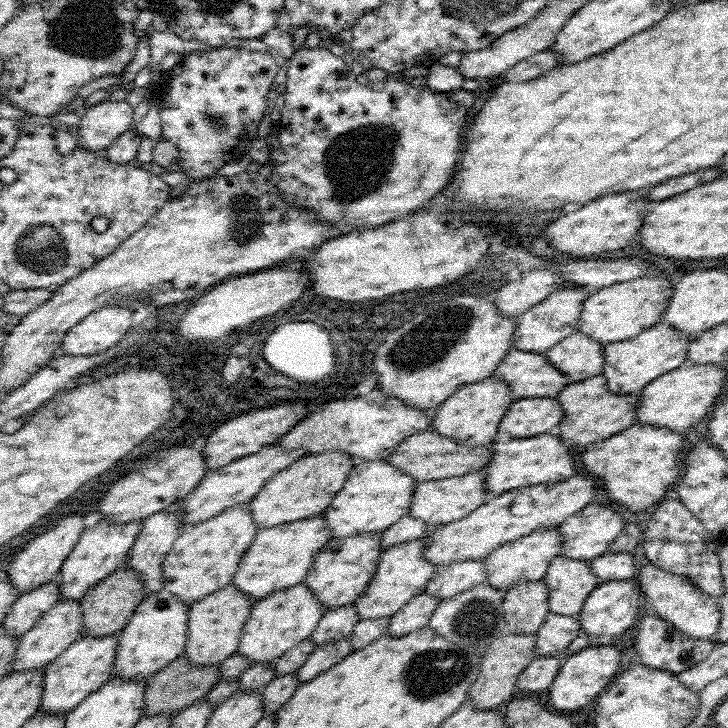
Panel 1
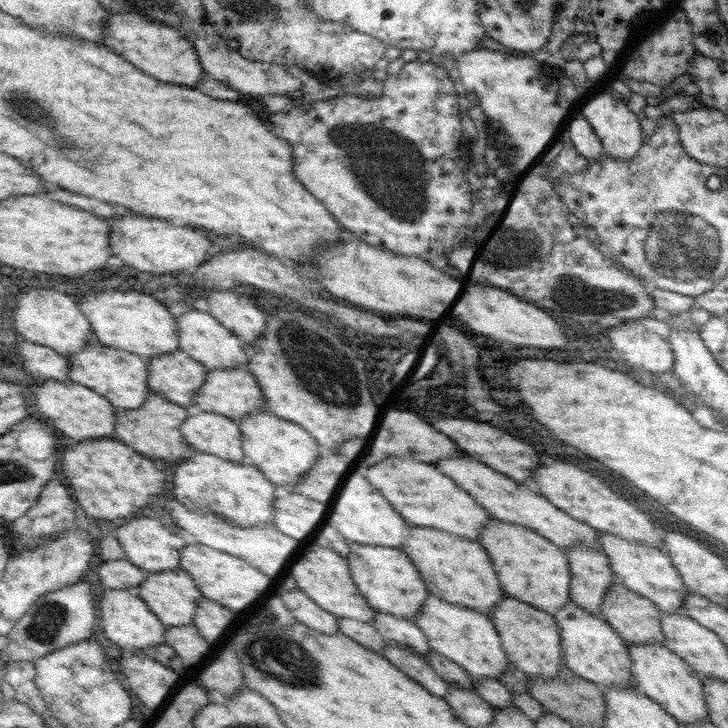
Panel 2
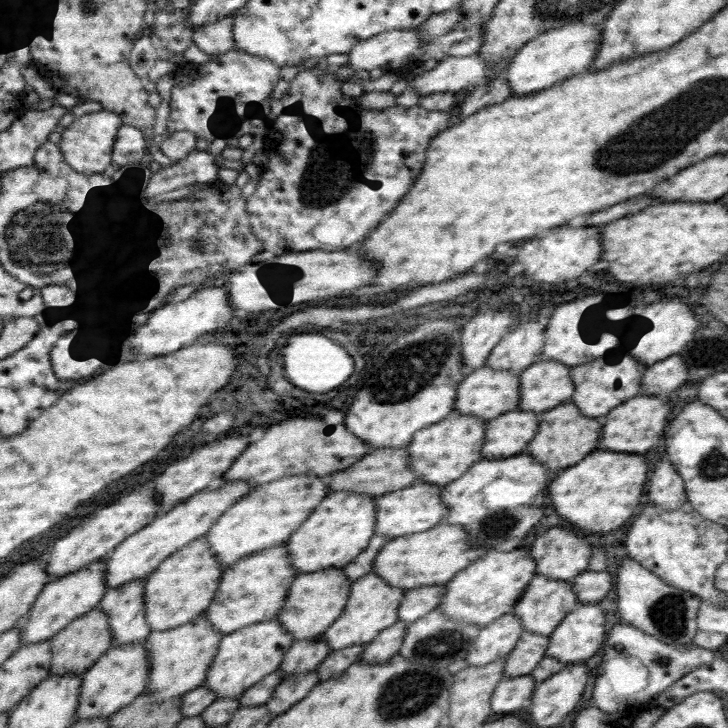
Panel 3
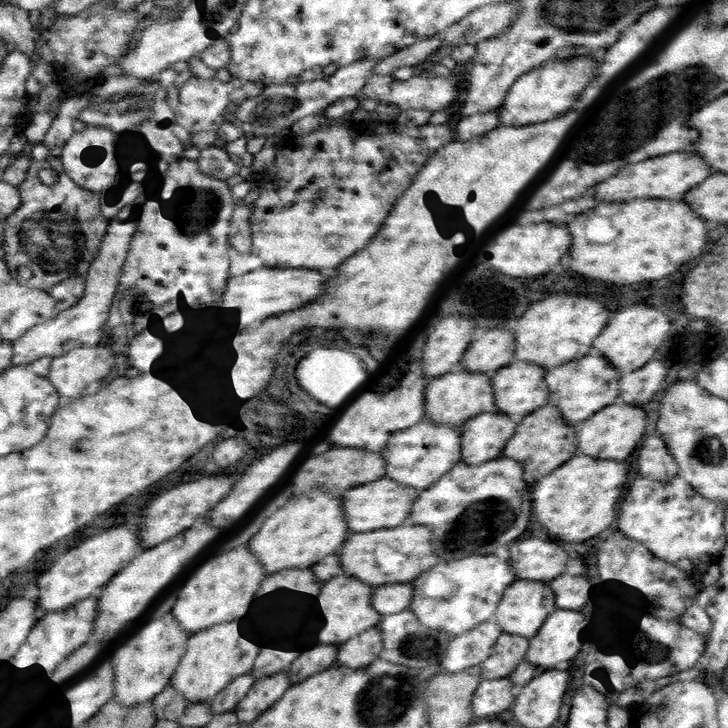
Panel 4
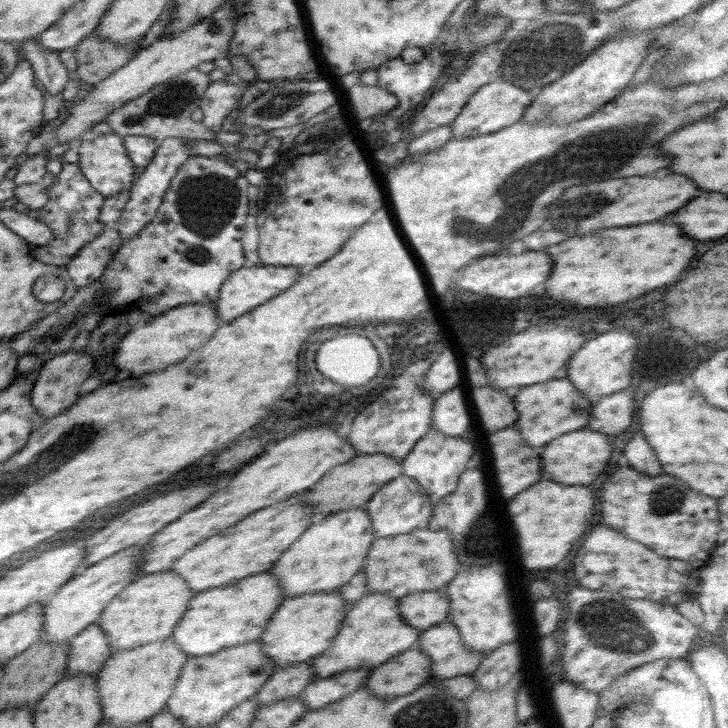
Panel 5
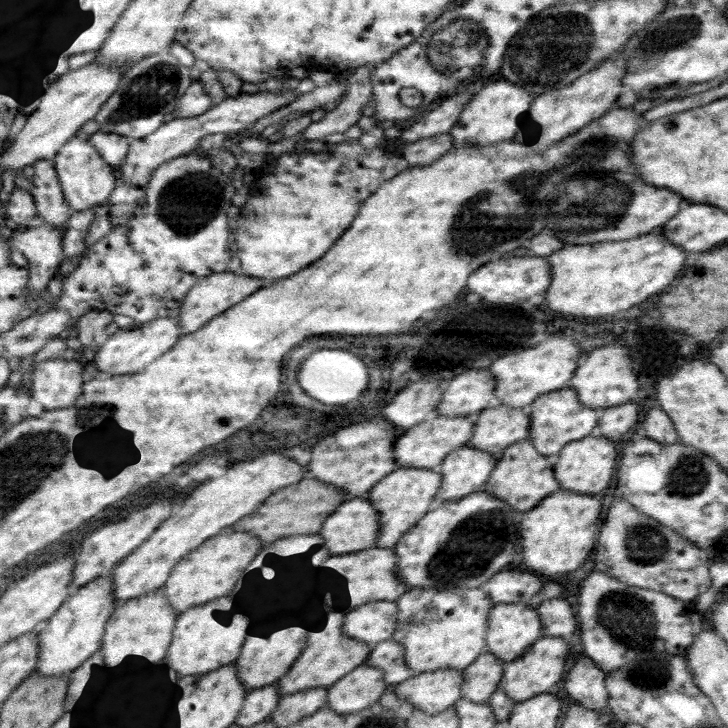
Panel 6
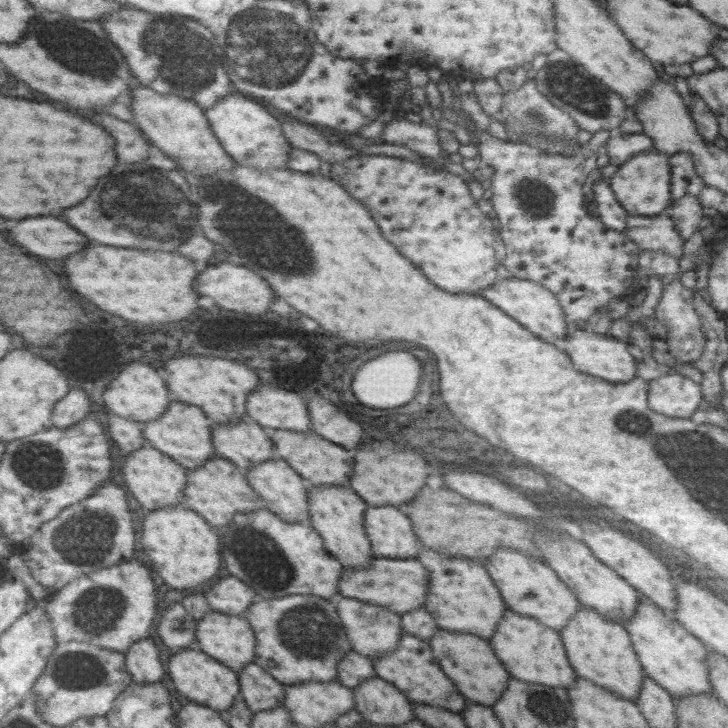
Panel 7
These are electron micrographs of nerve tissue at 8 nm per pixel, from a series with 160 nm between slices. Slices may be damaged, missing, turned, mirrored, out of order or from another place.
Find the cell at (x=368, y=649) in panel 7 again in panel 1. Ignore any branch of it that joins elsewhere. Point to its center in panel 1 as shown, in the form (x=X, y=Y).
(x=456, y=578)

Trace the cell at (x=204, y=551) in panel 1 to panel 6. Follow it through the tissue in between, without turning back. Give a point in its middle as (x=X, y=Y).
(x=138, y=634)

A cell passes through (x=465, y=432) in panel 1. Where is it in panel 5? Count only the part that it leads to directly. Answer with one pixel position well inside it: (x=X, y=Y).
(x=433, y=464)

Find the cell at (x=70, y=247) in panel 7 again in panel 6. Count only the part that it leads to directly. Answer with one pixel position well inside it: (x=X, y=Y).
(x=697, y=226)

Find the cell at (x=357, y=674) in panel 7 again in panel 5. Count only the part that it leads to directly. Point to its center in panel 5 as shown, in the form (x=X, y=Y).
(x=451, y=659)

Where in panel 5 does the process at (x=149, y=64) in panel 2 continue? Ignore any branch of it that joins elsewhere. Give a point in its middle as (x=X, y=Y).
(x=497, y=105)

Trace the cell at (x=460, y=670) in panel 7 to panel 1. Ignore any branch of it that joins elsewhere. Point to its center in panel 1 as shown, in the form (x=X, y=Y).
(x=339, y=573)

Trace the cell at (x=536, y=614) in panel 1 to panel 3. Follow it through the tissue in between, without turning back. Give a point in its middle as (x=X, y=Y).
(x=496, y=639)

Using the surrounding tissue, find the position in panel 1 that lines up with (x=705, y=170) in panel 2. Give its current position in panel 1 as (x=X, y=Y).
(x=11, y=172)

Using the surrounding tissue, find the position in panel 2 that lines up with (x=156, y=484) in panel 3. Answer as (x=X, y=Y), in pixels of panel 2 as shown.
(x=564, y=481)

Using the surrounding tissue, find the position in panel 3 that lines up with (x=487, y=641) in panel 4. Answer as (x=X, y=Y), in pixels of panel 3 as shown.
(x=495, y=649)

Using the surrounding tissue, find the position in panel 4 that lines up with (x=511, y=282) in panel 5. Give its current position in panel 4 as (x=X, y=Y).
(x=514, y=263)

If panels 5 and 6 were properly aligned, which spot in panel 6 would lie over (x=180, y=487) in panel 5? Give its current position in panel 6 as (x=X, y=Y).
(x=170, y=481)

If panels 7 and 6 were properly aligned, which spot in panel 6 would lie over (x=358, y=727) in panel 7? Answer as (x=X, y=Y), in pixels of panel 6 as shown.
(x=369, y=727)

